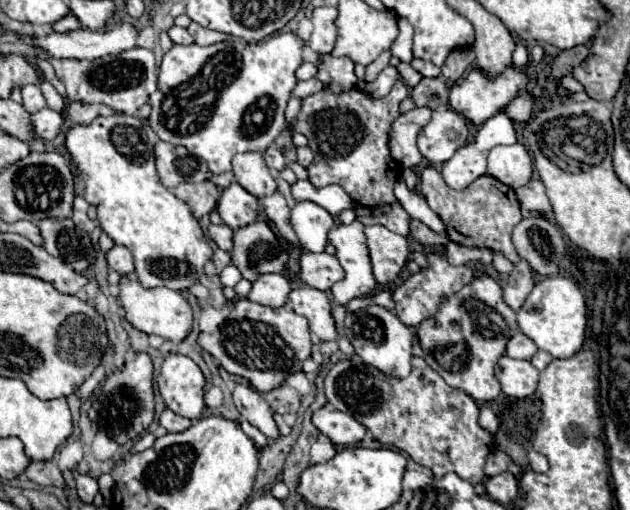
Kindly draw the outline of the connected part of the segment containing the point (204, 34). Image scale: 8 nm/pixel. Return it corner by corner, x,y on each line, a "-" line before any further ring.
192,23
188,27
188,31
194,37
194,43
198,43
198,45
212,45
212,43
220,43
220,41
230,41
232,39
232,35
228,35
228,33
212,31
212,29
206,29
206,27
198,25
198,23

